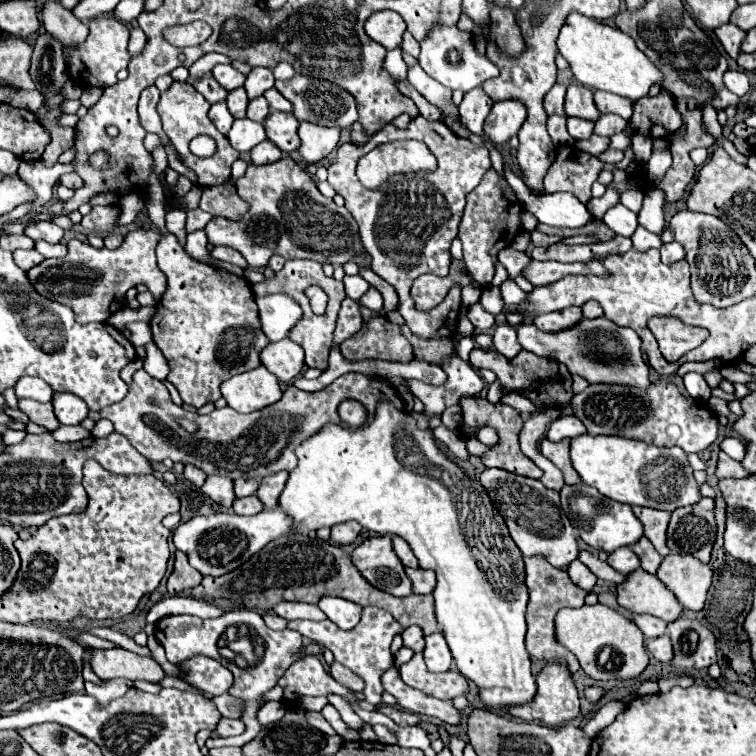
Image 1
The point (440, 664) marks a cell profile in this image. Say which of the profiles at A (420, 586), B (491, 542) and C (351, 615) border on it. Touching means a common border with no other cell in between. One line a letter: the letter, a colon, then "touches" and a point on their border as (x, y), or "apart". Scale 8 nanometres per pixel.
A: apart
B: touches (447, 646)
C: apart

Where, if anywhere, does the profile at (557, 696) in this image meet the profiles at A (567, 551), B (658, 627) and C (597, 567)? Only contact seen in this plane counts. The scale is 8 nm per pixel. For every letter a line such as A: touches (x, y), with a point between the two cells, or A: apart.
A: apart
B: apart
C: apart

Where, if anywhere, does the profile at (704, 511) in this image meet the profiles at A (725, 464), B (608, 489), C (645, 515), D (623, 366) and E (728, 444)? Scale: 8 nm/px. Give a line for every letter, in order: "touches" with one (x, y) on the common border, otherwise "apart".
A: apart
B: touches (686, 506)
C: touches (666, 533)
D: apart
E: apart

